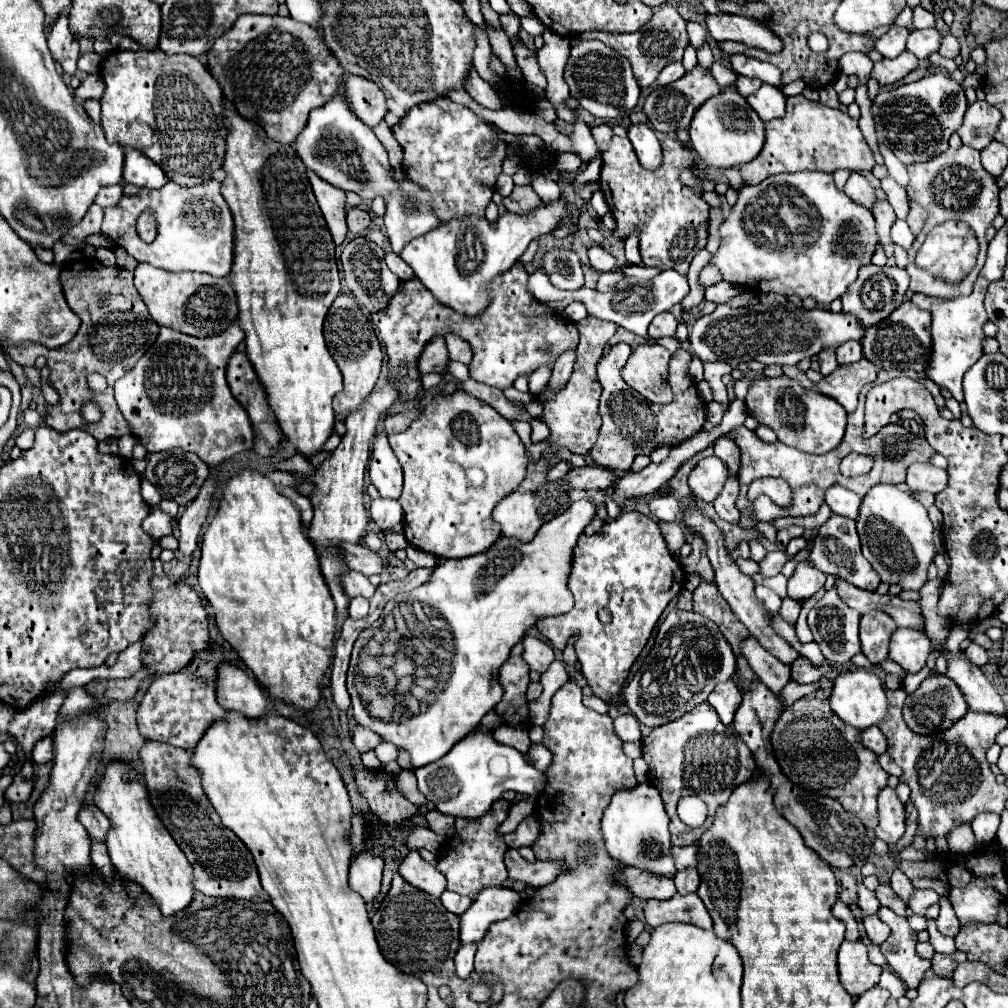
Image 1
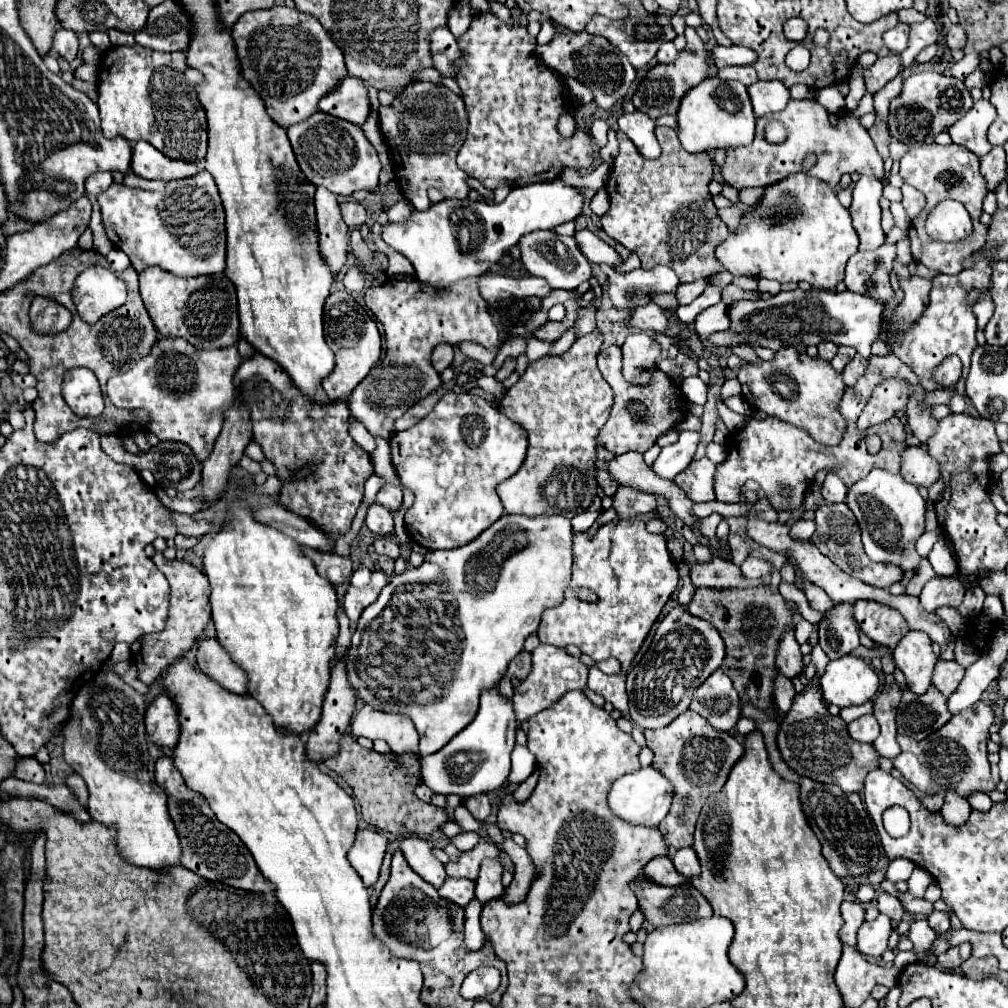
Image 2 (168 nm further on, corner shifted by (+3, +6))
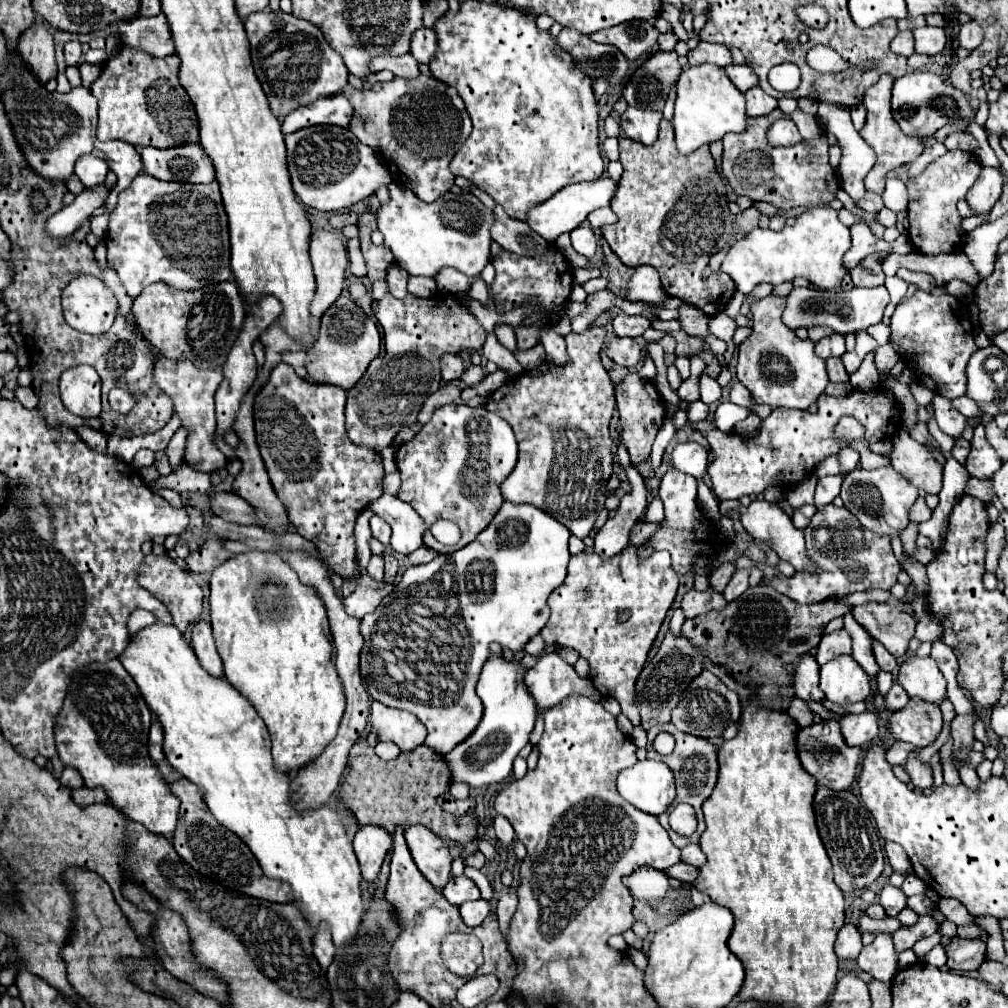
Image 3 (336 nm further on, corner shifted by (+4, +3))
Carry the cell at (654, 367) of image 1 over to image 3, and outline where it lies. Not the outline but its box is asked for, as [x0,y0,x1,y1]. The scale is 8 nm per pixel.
[607,337,643,369]

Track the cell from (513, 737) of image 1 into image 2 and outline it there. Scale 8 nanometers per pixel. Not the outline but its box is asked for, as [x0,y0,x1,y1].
[514,644,588,724]

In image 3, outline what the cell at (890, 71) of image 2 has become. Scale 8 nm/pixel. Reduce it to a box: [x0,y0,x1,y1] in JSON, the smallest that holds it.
[861,73,923,193]

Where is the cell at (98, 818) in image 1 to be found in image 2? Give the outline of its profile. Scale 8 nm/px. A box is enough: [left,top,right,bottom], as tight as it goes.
[66,774,88,806]

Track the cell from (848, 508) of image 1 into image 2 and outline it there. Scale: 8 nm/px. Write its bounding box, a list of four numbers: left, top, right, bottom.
[822,474,846,502]

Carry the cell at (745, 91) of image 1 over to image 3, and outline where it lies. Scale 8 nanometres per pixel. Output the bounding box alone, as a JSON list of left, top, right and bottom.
[725,65,757,93]

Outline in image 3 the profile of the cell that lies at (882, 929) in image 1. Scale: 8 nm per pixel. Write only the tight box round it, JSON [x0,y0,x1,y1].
[857,933,897,983]

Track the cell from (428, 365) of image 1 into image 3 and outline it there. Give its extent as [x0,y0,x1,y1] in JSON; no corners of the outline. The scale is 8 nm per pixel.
[441,353,463,381]

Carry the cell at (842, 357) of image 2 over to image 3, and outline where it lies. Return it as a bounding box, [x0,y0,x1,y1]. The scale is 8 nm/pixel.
[827,357,849,383]

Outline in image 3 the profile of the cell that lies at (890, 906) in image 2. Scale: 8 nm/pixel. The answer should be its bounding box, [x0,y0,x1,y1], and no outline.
[879,885,907,917]

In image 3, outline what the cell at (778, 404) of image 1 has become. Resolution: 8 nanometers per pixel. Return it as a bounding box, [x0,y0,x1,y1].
[737,297,829,409]

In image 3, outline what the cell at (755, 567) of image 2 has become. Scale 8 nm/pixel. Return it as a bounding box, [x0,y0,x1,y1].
[723,563,757,601]

